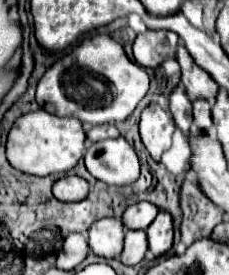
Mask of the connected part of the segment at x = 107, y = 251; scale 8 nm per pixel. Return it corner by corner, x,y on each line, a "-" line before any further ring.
99,219
93,223
89,231
89,247
95,255
113,259
123,249
123,237
125,237
125,225
121,219

